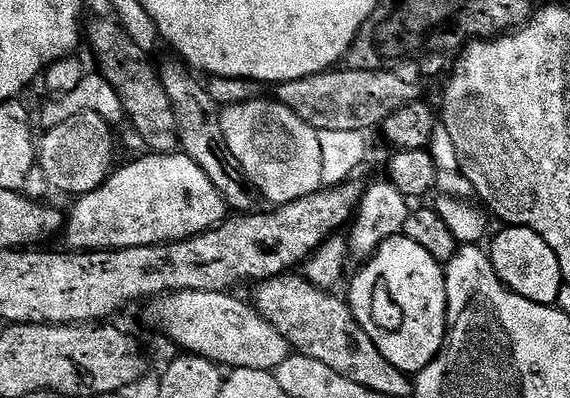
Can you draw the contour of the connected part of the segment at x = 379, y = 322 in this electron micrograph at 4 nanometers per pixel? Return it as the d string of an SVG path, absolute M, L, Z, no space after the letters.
M402 234L389 238L379 247L374 256L362 265L363 268L351 280L349 303L351 313L357 318L361 330L369 334L373 346L385 354L385 358L397 370L418 374L439 357L439 351L447 342L449 313L447 310L447 273L444 265L438 264L422 246L417 246Z

